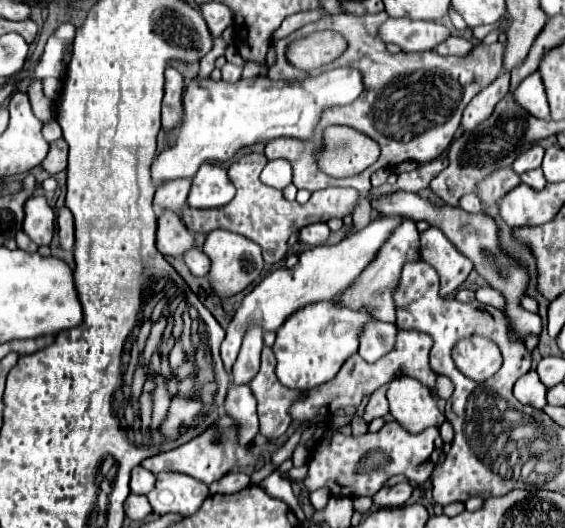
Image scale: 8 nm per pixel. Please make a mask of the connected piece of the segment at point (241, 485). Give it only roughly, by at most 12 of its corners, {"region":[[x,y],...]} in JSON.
{"region":[[231,471],[209,485],[211,493],[237,493],[251,485],[247,473]]}

